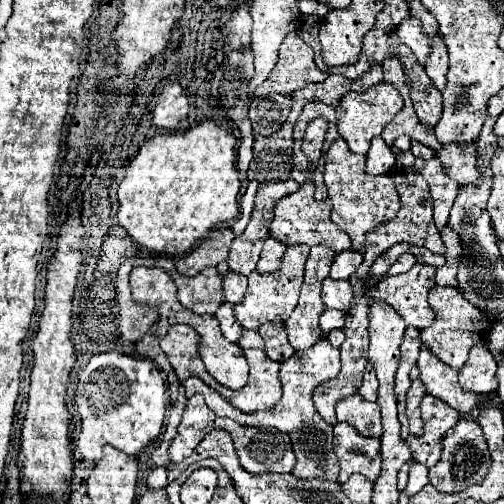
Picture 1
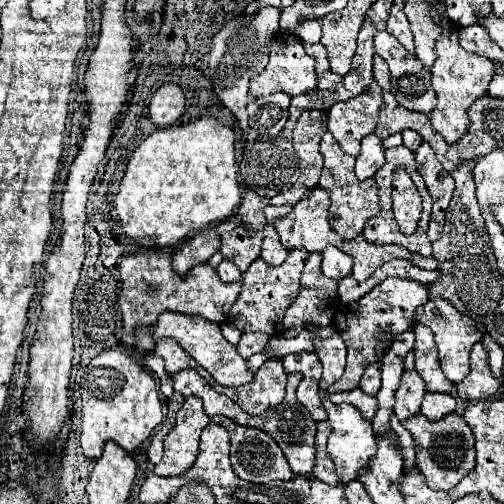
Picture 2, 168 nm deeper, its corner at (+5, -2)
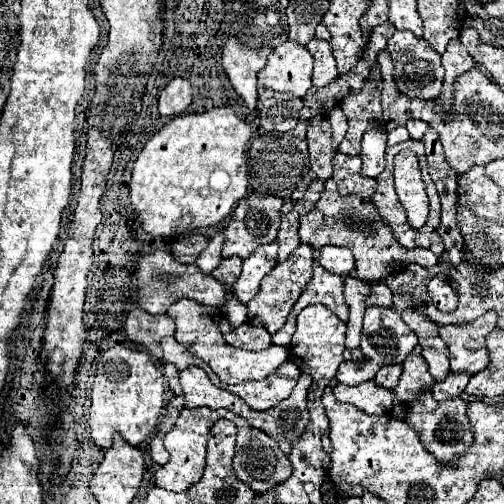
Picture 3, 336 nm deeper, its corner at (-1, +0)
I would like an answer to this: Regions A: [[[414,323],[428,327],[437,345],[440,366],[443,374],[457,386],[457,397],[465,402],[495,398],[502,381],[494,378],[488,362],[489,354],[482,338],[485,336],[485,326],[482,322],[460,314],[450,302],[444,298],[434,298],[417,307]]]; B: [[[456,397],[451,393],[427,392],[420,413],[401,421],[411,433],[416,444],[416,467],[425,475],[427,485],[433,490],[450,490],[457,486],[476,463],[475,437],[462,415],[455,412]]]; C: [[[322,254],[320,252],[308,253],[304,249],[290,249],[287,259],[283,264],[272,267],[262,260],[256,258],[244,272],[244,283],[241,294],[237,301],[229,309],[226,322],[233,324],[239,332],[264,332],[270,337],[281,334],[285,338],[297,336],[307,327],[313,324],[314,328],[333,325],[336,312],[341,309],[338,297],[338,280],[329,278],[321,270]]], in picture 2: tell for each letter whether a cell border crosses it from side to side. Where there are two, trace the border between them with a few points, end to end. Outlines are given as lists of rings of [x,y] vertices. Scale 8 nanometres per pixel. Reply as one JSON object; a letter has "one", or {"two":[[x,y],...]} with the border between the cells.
{"A":{"two":[[481,341],[477,341],[472,346],[469,353],[469,370],[456,385]]},"B":{"two":[[454,411],[447,413],[439,420],[430,420],[420,413]]},"C":{"two":[[309,253],[300,274],[298,292],[282,315],[281,333]]}}

